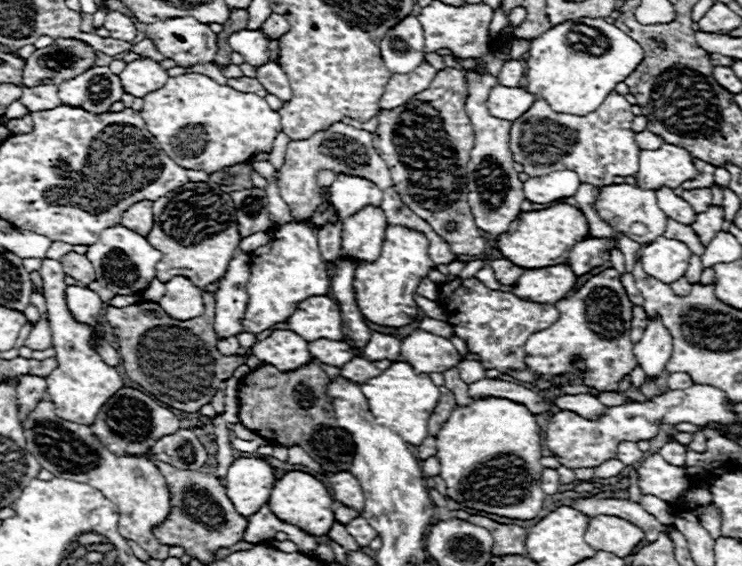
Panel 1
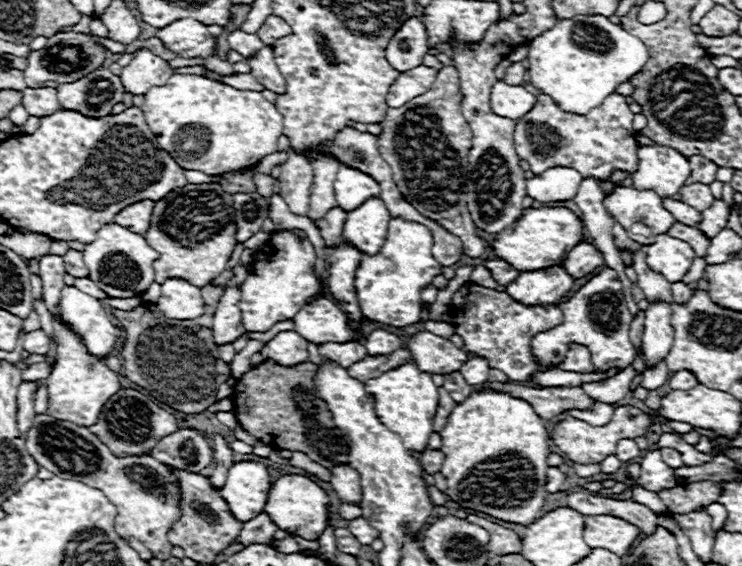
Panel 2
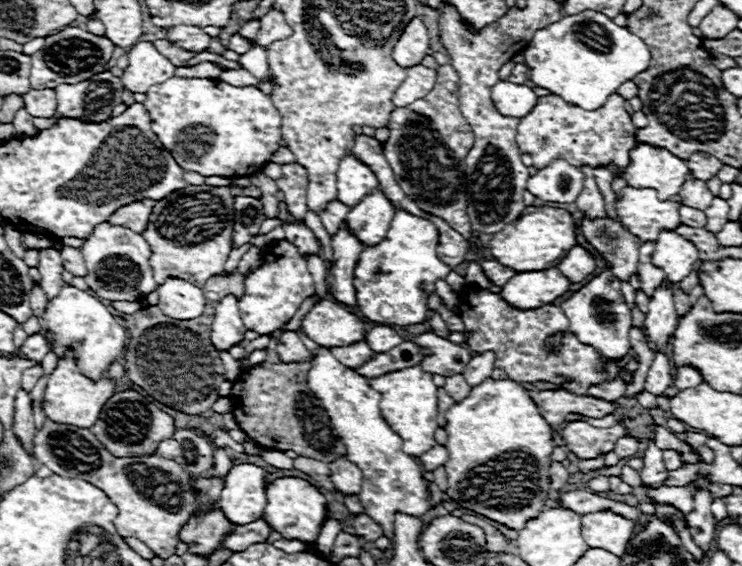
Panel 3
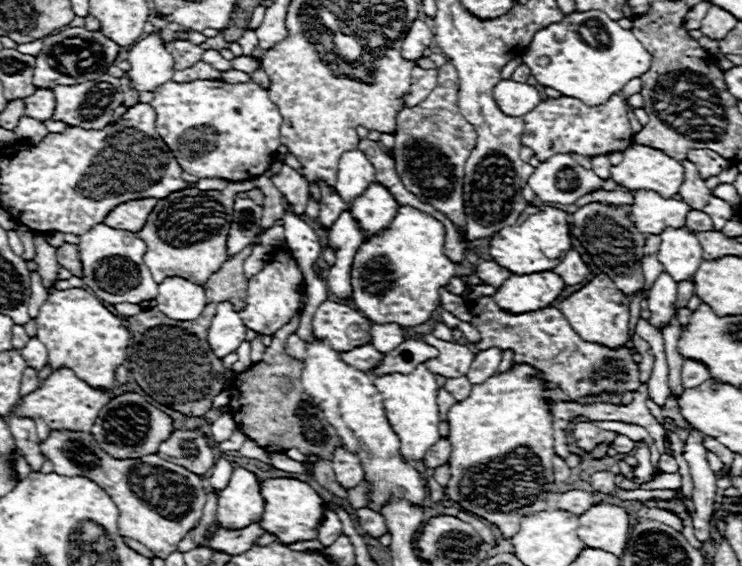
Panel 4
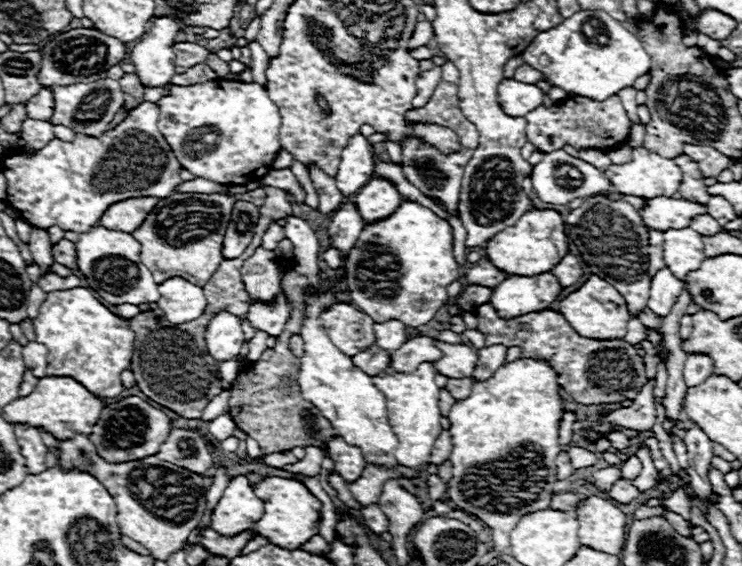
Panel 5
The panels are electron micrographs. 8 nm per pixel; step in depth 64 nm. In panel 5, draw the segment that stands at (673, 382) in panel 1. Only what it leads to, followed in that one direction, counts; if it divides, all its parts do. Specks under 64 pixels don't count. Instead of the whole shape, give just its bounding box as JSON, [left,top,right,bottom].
[682,354,714,388]

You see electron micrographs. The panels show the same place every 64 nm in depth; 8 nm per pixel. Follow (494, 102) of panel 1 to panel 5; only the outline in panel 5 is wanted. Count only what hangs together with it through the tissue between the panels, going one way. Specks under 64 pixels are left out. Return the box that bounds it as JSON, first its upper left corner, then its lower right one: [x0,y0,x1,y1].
[498,78,544,116]

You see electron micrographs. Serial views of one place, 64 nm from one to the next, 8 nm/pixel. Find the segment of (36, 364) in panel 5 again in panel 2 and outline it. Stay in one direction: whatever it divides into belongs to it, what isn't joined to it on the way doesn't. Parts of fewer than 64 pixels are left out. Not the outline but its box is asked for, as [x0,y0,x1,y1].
[22,330,50,354]

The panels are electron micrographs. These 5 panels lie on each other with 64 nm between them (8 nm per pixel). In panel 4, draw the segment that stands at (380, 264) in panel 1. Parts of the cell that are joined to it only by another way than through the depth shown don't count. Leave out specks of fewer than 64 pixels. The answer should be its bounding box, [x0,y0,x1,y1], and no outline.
[352,206,456,326]

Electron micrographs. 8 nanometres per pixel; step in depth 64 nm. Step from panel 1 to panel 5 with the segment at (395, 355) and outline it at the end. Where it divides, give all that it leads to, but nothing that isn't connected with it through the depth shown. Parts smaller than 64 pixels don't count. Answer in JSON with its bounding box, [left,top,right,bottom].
[374,320,406,352]

